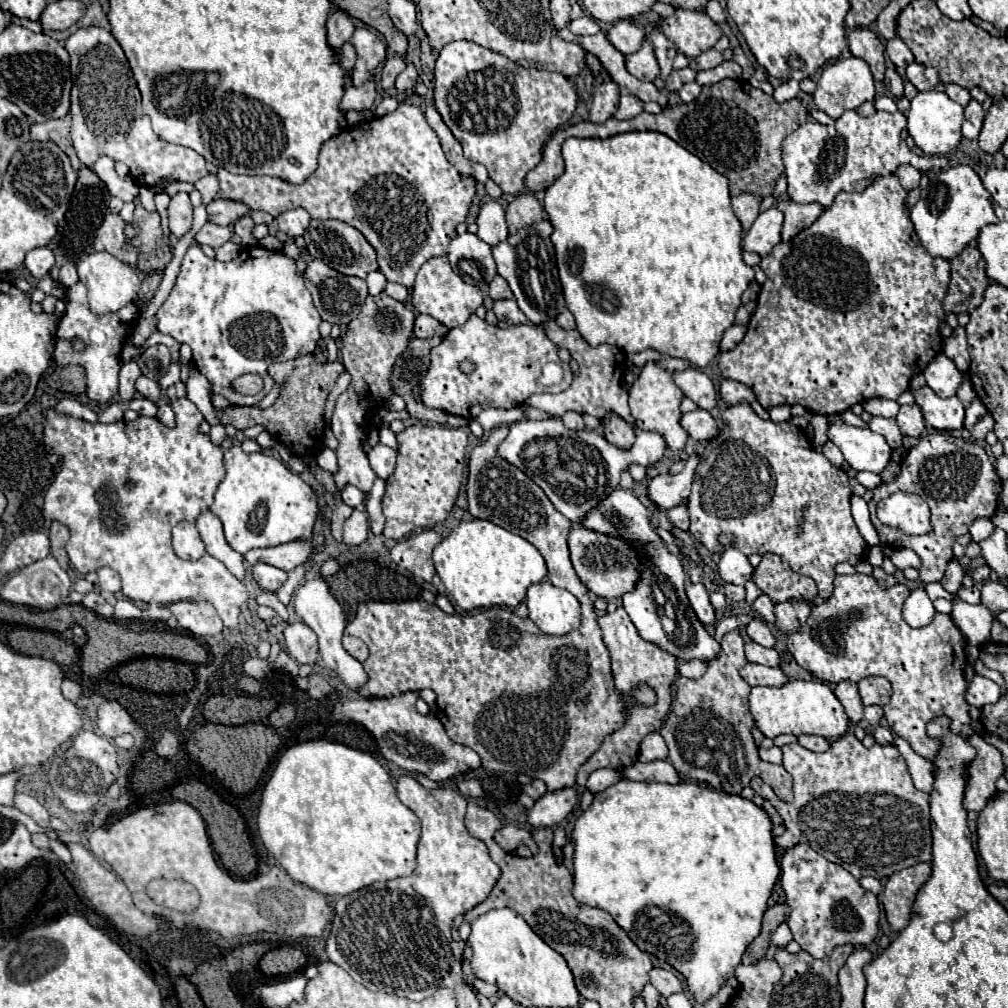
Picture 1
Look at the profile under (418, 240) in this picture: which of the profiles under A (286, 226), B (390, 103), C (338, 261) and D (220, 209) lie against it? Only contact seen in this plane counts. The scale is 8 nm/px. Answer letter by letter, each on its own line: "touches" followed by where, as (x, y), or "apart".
A: touches (297, 208)
B: touches (389, 112)
C: touches (357, 230)
D: touches (236, 201)

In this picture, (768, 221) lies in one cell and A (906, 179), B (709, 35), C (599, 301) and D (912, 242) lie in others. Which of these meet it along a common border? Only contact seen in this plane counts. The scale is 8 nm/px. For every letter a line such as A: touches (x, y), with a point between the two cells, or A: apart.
A: apart
B: apart
C: touches (742, 242)
D: touches (771, 249)

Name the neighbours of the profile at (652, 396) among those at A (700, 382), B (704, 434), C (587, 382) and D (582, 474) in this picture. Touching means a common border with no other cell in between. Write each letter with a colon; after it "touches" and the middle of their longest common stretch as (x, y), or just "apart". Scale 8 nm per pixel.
A: touches (677, 385)
B: touches (681, 426)
C: touches (629, 408)
D: touches (655, 432)

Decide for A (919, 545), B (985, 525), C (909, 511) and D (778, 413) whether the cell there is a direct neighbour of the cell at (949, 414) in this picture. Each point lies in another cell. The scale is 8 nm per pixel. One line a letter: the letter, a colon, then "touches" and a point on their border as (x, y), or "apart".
A: touches (940, 430)
B: apart
C: apart
D: apart

